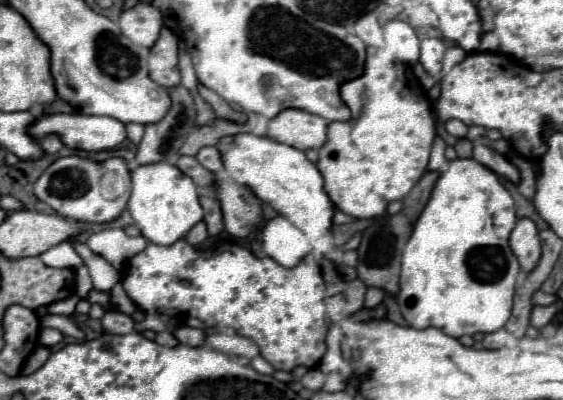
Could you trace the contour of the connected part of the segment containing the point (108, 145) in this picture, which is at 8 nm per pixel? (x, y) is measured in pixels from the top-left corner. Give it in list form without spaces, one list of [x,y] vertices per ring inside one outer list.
[[[42,115],[32,127],[32,135],[42,139],[58,133],[64,145],[80,151],[110,151],[126,139],[126,125],[112,117],[90,115]]]

